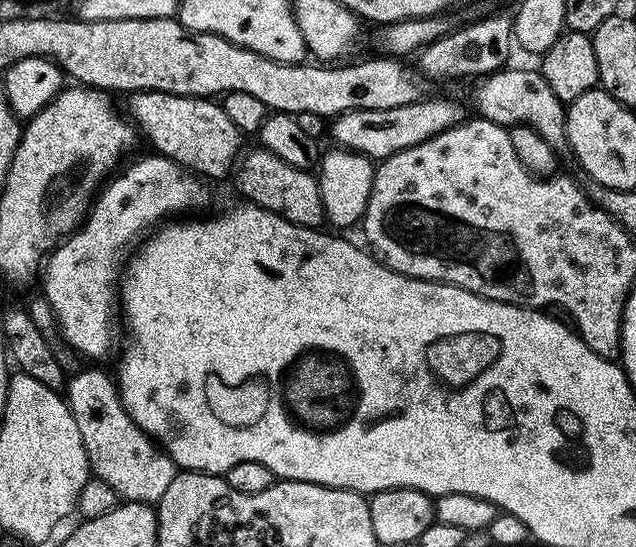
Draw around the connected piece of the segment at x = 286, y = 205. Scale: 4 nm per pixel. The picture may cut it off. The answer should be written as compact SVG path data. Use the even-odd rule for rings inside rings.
M253 147L253 151L245 150L239 156L238 166L234 171L236 187L245 195L243 198L299 227L323 228L326 220L322 209L319 178L312 171L294 169L294 165L282 161L282 157L274 157L274 153L264 147Z

